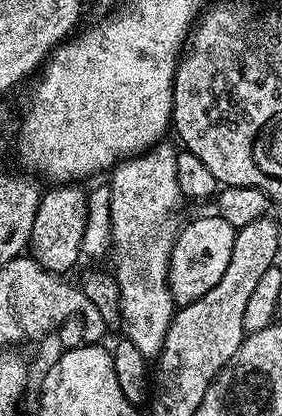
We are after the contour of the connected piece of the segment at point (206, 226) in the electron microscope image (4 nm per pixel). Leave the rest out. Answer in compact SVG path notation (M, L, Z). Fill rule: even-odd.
M209 213L202 219L193 219L182 231L180 228L176 232L169 262L169 288L174 304L190 303L203 297L207 289L215 289L219 277L223 277L227 270L227 261L231 261L231 249L235 245L236 236L236 230L216 213Z

